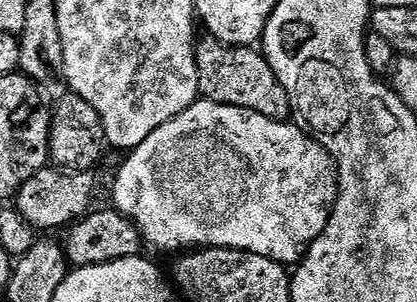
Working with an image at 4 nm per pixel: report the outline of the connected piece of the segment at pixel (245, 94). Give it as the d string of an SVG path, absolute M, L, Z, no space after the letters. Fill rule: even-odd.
M202 37L197 43L197 71L199 91L208 101L254 110L276 122L290 117L287 92L260 49L225 46L218 38Z

